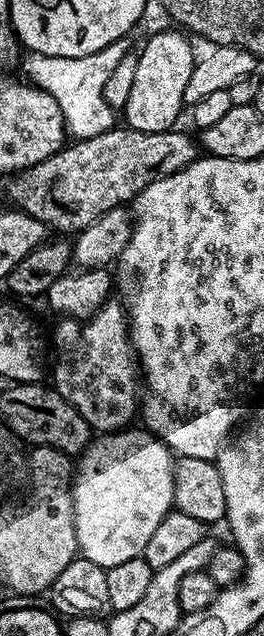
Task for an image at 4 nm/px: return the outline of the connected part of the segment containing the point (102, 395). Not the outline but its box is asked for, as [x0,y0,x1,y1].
[55,303,137,433]

